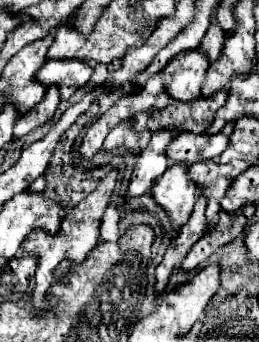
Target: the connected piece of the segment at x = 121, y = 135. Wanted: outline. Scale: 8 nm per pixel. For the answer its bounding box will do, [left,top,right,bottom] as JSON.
[104,119,152,153]

